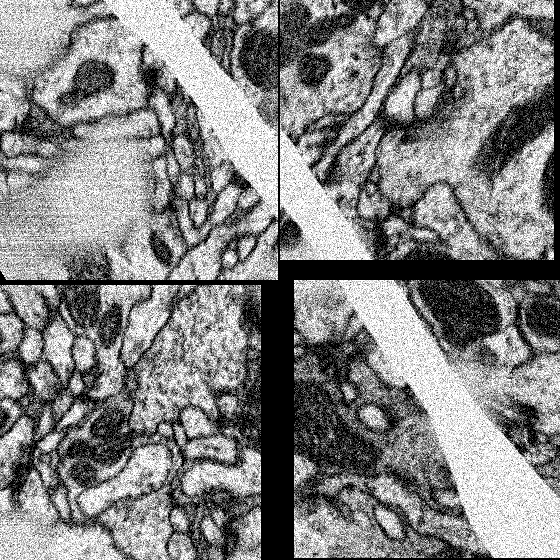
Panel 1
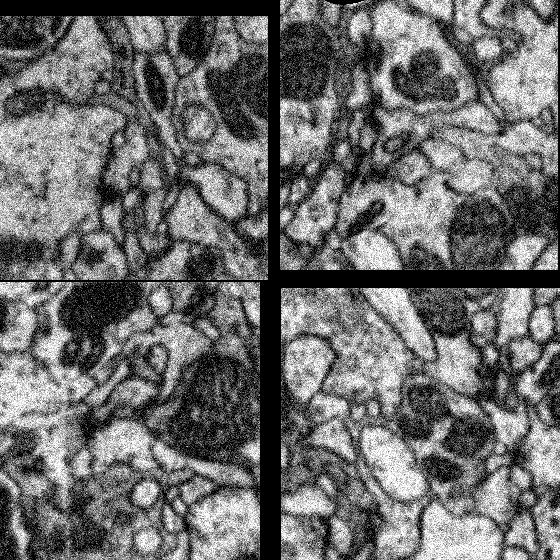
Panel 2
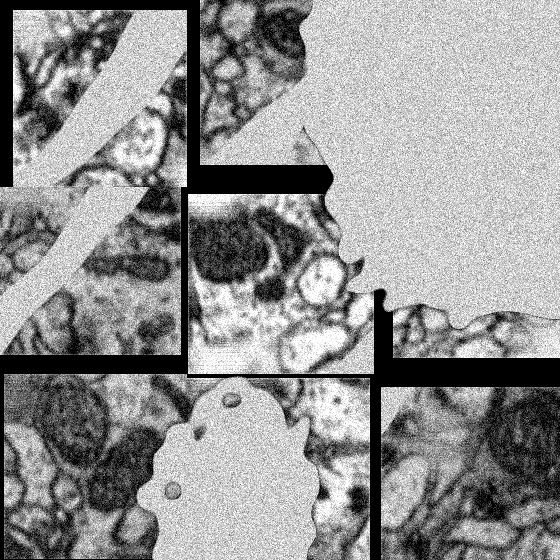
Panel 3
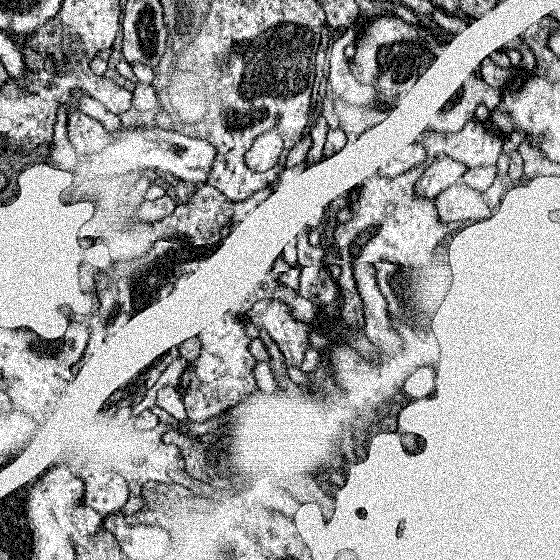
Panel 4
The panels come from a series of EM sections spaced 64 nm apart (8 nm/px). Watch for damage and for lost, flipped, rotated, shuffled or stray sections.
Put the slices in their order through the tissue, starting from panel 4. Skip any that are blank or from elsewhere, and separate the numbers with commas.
4, 3, 2, 1

